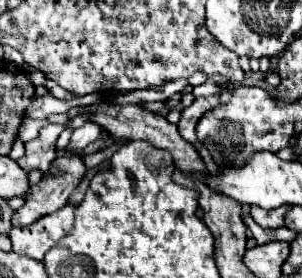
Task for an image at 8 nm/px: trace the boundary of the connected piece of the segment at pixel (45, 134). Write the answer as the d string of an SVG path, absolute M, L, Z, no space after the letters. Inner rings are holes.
M47 124L39 130L39 136L35 140L25 142L25 156L19 158L19 166L31 174L33 170L39 170L43 176L51 174L51 164L57 158L55 142L66 126L61 124Z

